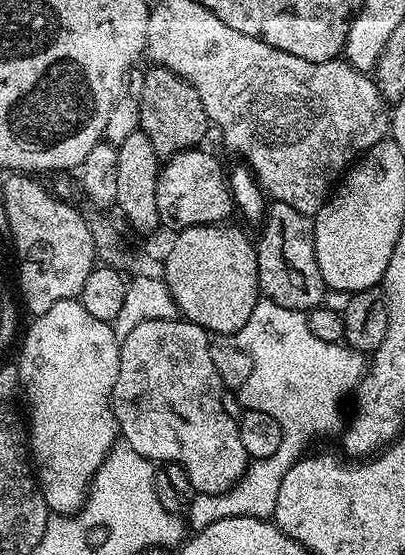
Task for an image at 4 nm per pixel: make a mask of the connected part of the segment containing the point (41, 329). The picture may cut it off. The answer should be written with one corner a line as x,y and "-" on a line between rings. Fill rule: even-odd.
79,299
62,300
32,321
20,350
20,360
16,362
24,398
26,394
30,401
28,445
46,507
57,515
65,516
75,513
85,503
90,482
100,464
104,464
110,455
110,449
116,445
113,401
116,376
119,375
121,341
115,335
113,325
97,320

